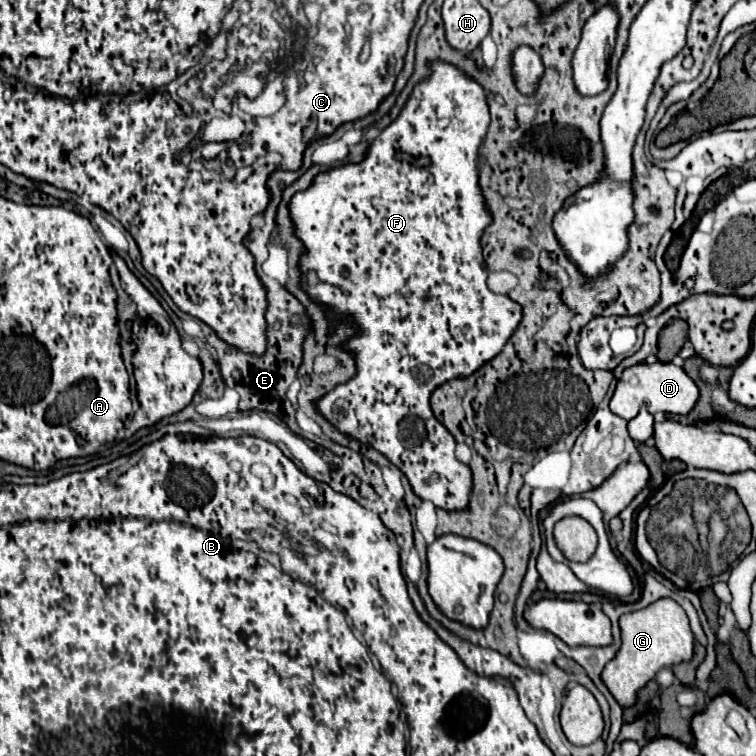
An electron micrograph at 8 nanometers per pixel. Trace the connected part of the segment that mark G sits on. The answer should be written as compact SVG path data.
M658 599L640 611L622 615L620 629L622 629L622 647L616 659L612 659L604 667L602 681L622 707L632 707L638 699L636 691L646 687L646 683L654 679L660 669L692 659L694 633L690 629L684 609L672 599Z

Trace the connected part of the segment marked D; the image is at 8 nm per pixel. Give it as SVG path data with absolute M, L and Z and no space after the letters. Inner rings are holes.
M642 363L626 369L616 385L616 391L610 399L610 411L622 419L634 419L642 407L648 407L648 411L654 413L676 413L676 415L688 415L692 407L698 401L698 387L696 383L684 373L682 367L674 363L660 363L654 365Z

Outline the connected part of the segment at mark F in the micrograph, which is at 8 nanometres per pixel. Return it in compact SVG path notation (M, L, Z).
M436 59L430 63L430 77L426 81L416 83L416 87L412 89L400 115L382 131L382 135L378 139L370 141L366 155L360 163L346 163L342 167L328 169L328 171L316 175L312 185L304 191L298 191L288 203L290 219L294 225L294 235L304 245L304 253L300 255L300 285L302 285L302 289L306 291L306 295L314 303L328 305L326 315L330 317L330 321L336 321L338 317L342 317L342 319L352 317L354 325L358 327L358 331L340 345L340 347L346 347L346 351L356 357L356 375L350 381L336 385L328 395L324 395L318 401L318 411L342 433L346 433L346 435L374 447L382 455L386 455L408 477L414 493L420 499L428 499L436 507L446 509L446 511L460 511L460 509L468 507L468 499L470 499L470 491L472 491L472 471L468 465L464 465L456 459L456 455L454 455L456 441L450 435L450 431L434 417L434 413L430 409L430 395L442 383L456 379L456 377L468 377L468 375L476 373L484 363L494 359L502 351L502 347L506 345L510 335L516 331L518 323L522 321L522 307L506 295L492 293L486 285L488 271L486 271L486 263L482 257L480 239L482 239L484 229L492 223L492 213L488 211L486 199L484 199L480 185L478 185L478 149L484 141L488 125L490 125L490 111L488 111L484 87L476 79L468 77L456 65Z

